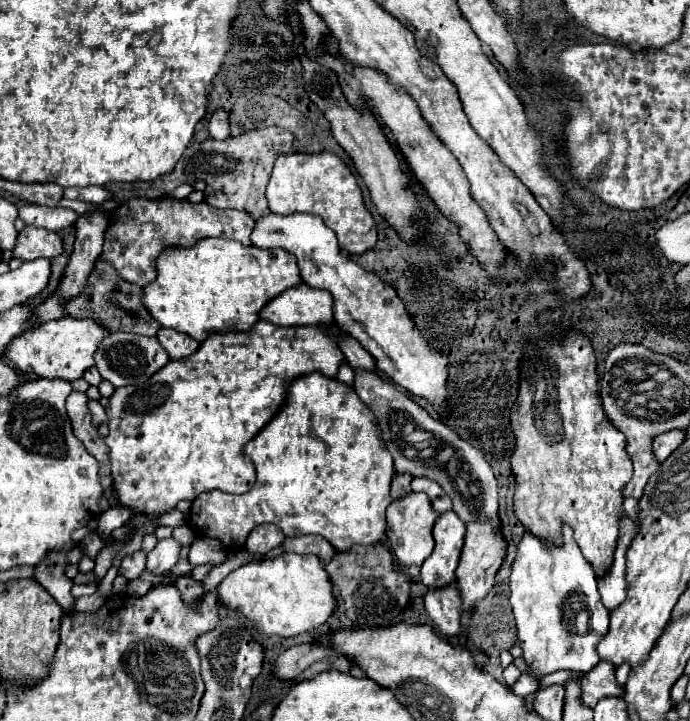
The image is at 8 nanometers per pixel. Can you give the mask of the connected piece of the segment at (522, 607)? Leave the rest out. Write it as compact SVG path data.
M562 525L562 545L548 545L528 529L524 531L516 545L510 593L518 641L522 657L530 667L530 677L540 681L560 669L588 673L596 667L600 661L596 643L608 631L608 611L598 593L596 573L572 539L572 529L568 525Z

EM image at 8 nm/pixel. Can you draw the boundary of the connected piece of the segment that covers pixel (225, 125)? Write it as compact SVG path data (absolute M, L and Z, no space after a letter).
M214 111L208 123L208 131L212 139L228 139L230 137L230 123L228 123L228 113L226 111Z

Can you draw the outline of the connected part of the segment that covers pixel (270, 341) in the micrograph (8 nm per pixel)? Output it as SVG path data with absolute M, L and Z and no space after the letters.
M258 321L248 333L214 333L200 343L200 349L184 361L170 361L156 371L144 385L118 387L106 407L108 437L104 439L112 469L112 487L118 493L122 507L132 511L166 513L178 501L192 501L198 493L220 489L226 493L246 493L254 481L254 465L242 455L242 445L248 443L278 411L284 401L284 381L312 371L322 371L336 377L338 365L344 361L336 341L326 337L320 327L278 327L268 321Z

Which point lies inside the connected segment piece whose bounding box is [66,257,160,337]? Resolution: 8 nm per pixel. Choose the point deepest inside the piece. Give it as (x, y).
(114, 303)

